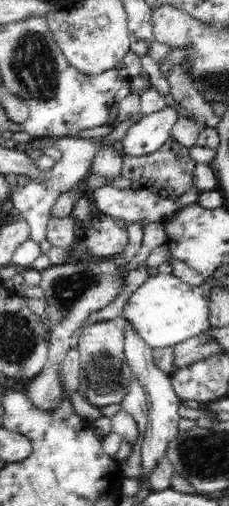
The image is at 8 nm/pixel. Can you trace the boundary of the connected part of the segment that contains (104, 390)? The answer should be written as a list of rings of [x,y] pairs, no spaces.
[[[119,318],[86,325],[79,334],[81,395],[98,408],[121,404],[133,379],[131,366],[124,352],[124,327]]]

